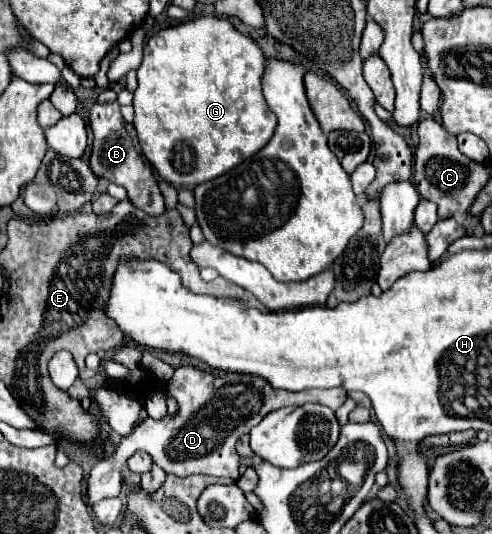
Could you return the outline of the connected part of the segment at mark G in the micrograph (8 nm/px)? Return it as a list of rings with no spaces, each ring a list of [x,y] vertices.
[[[201,16],[197,20],[189,20],[171,28],[163,28],[157,34],[153,34],[143,50],[143,62],[137,70],[137,90],[135,90],[135,98],[133,98],[133,108],[135,108],[135,130],[137,130],[137,138],[143,150],[143,156],[151,162],[151,166],[159,172],[159,176],[163,180],[167,180],[169,184],[177,186],[177,188],[195,188],[203,182],[209,182],[229,170],[233,170],[237,164],[241,164],[245,158],[257,154],[273,136],[275,126],[277,126],[277,116],[267,108],[263,92],[261,92],[261,76],[265,70],[265,54],[261,52],[261,48],[247,36],[243,36],[241,32],[237,32],[231,22],[217,18],[217,16]]]

